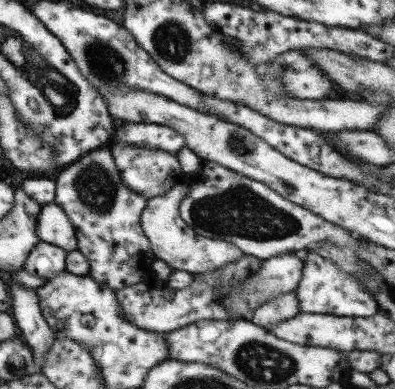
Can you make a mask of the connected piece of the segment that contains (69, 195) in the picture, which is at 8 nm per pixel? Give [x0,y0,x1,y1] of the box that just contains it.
[52,146,154,291]

